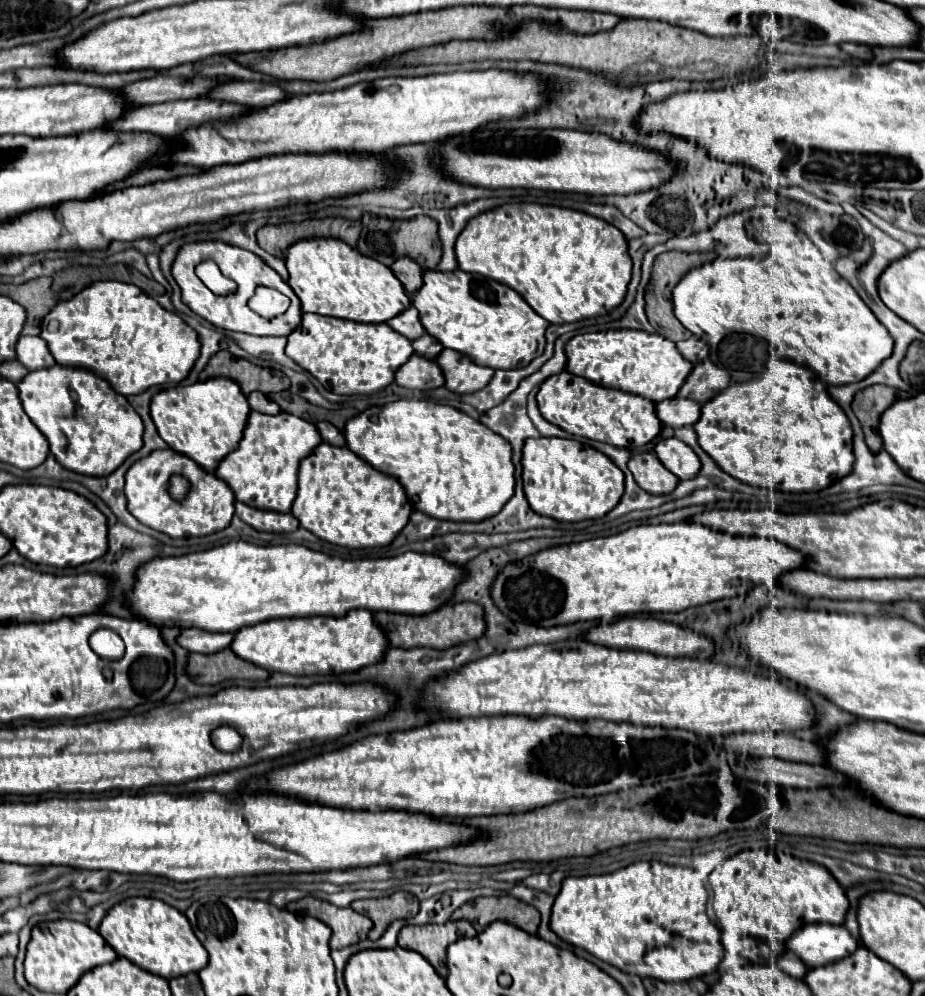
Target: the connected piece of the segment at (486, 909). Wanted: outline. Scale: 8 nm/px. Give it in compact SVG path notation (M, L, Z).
M513 896L477 898L471 902L469 914L471 914L471 922L479 932L495 920L511 922L531 934L537 934L537 926L539 926L539 912L533 906Z

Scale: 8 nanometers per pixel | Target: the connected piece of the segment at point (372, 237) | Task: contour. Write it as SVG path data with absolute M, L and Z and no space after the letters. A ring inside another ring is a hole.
M365 214L363 216L363 232L361 232L361 240L357 244L357 250L363 252L365 256L377 258L385 266L391 266L393 258L409 256L421 268L435 270L435 266L441 260L441 242L437 236L437 222L427 216L417 216L417 218L403 222L403 220L389 220L389 218Z

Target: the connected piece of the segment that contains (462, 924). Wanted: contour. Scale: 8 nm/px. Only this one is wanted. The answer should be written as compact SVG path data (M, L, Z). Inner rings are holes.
M449 920L447 924L403 926L399 932L399 946L419 952L431 962L441 978L447 978L447 946L463 936L475 936L469 920Z

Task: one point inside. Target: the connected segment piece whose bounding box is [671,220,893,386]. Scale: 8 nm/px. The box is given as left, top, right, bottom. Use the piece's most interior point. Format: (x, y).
(794, 298)

